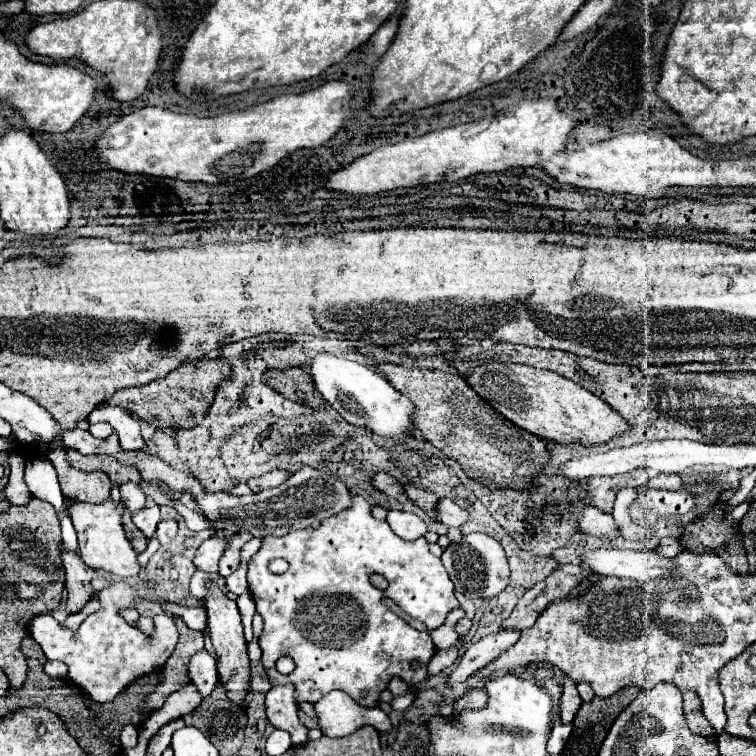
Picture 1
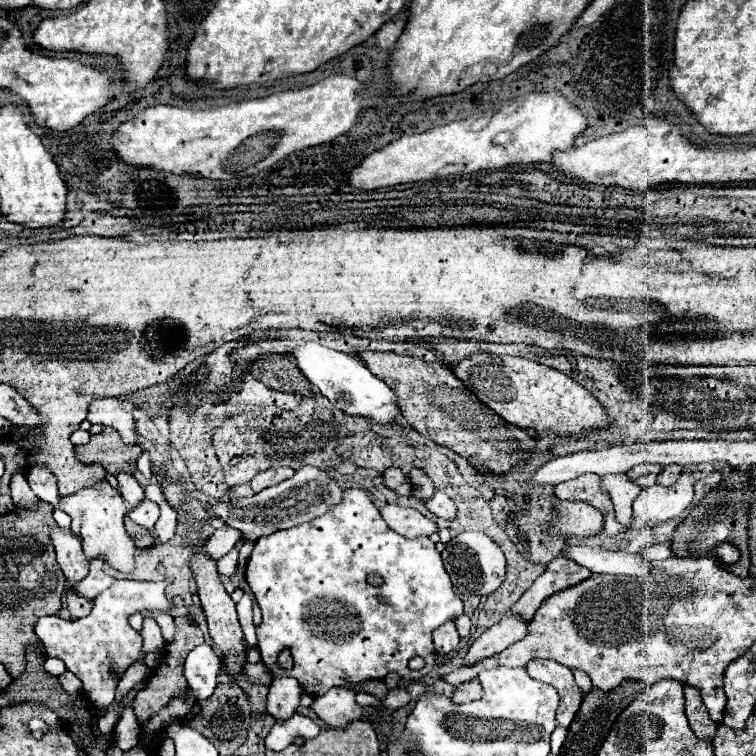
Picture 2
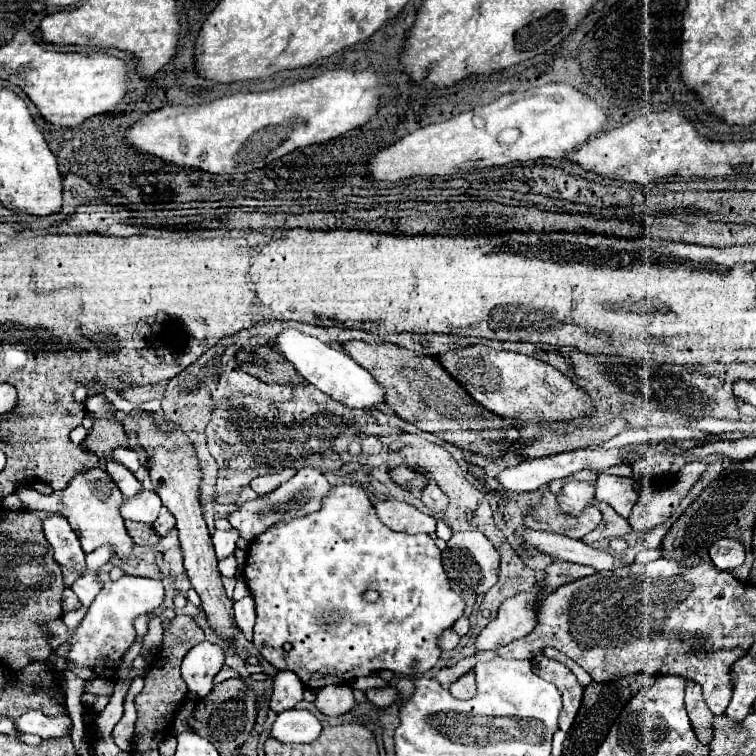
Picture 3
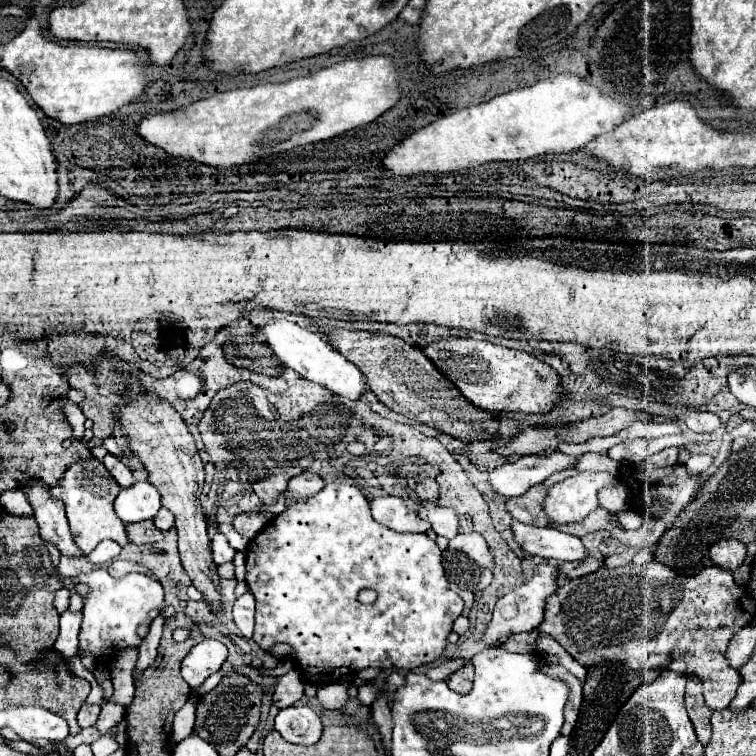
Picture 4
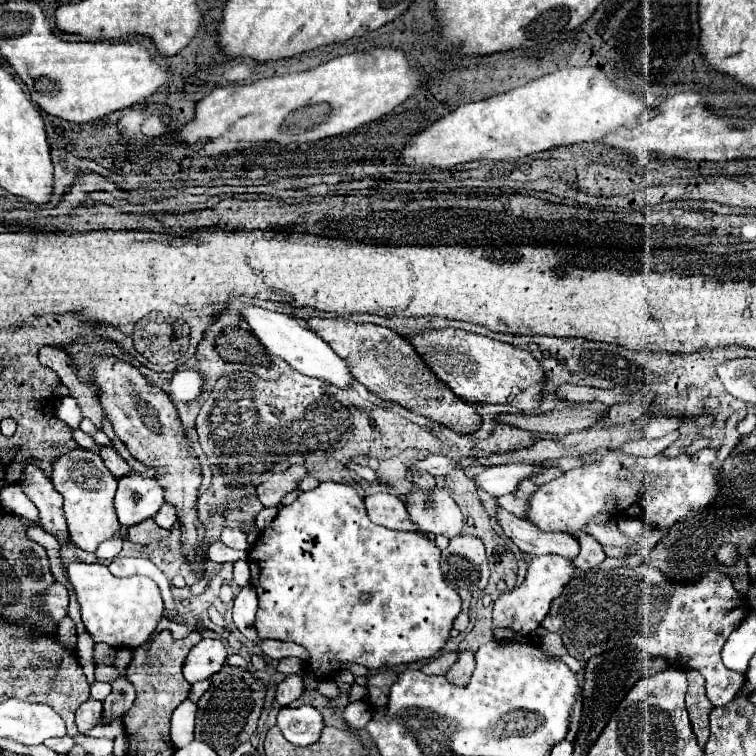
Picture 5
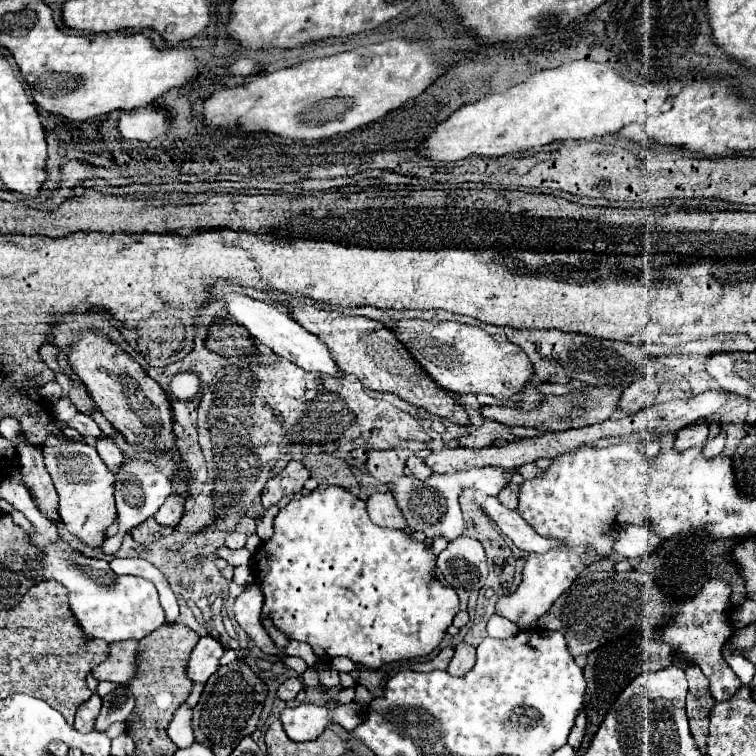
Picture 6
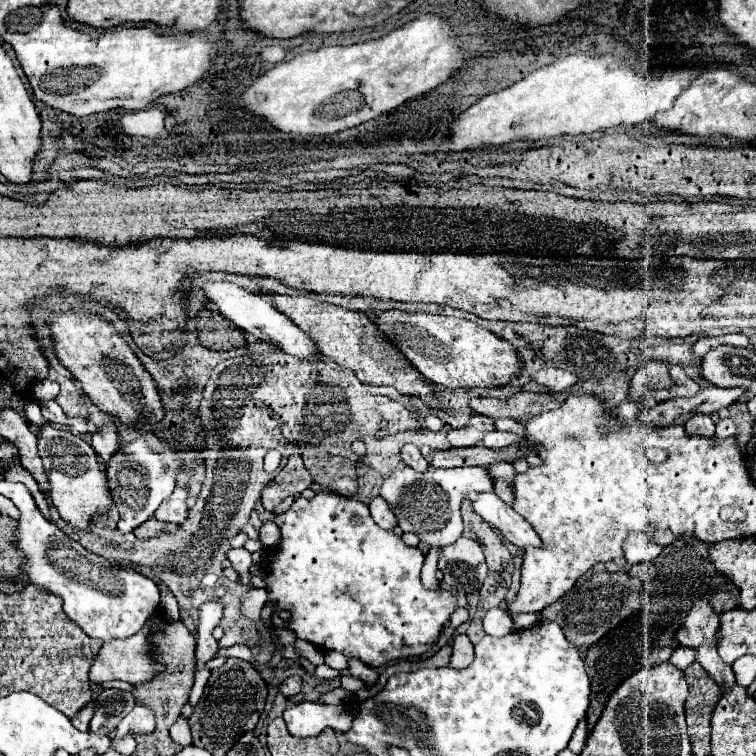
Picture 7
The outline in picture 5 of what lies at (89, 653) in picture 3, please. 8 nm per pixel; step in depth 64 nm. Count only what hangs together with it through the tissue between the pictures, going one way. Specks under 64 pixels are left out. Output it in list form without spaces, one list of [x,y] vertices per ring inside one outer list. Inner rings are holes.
[[[68,562],[62,564],[62,568],[74,588],[74,596],[82,612],[82,622],[94,642],[106,642],[112,648],[136,648],[148,640],[164,616],[160,590],[146,576],[116,578],[110,574],[106,564],[86,562]]]

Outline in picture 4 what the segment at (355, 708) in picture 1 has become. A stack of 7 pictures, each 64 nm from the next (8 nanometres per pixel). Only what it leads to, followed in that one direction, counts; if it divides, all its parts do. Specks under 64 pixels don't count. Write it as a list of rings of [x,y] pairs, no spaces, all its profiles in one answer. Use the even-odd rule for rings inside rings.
[[[332,682],[332,684],[324,684],[318,688],[318,700],[324,708],[330,708],[330,710],[336,710],[340,708],[346,700],[348,700],[348,694],[346,694],[346,686],[340,684],[340,682]]]

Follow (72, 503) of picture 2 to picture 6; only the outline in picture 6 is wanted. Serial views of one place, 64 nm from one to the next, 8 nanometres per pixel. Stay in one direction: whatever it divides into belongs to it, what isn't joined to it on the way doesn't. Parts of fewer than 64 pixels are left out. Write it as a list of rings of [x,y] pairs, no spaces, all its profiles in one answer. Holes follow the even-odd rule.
[[[48,436],[42,454],[46,458],[48,474],[52,476],[54,488],[60,496],[62,522],[74,536],[82,538],[88,546],[100,546],[106,536],[106,528],[114,522],[116,516],[114,474],[100,460],[96,448],[74,438]]]

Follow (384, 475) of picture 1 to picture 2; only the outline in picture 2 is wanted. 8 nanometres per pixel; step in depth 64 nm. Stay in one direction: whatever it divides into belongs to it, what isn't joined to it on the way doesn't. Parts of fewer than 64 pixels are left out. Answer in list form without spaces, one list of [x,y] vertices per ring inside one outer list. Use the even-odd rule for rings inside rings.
[[[388,468],[388,470],[384,470],[382,476],[384,476],[384,484],[388,488],[396,490],[398,494],[408,496],[410,492],[414,492],[414,486],[410,484],[410,478],[404,476],[404,472],[400,468]]]

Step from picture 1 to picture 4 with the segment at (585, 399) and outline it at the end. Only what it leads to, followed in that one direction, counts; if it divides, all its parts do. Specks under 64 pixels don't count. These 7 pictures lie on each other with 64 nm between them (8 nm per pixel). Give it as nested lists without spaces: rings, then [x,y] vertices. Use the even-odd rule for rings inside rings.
[[[462,336],[438,338],[422,346],[426,358],[468,398],[474,406],[500,412],[550,412],[560,402],[560,380],[556,372],[528,352]]]

